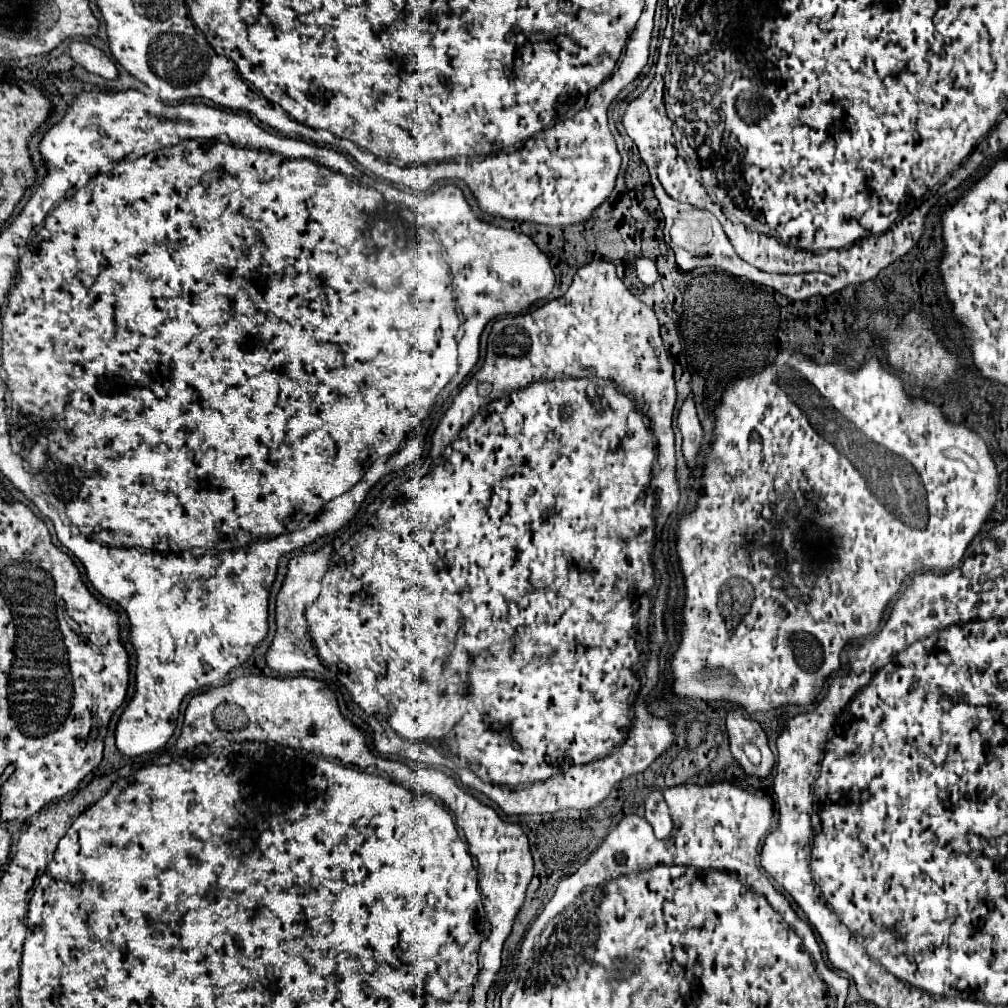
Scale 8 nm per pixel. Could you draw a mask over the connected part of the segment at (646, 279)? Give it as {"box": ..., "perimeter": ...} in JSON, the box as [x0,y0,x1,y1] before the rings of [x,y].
{"box":[636,257,658,285],"perimeter":[[[640,257],[636,261],[636,273],[638,273],[638,279],[644,283],[644,285],[654,285],[658,281],[658,271],[656,271],[656,265],[646,259],[646,257]]]}

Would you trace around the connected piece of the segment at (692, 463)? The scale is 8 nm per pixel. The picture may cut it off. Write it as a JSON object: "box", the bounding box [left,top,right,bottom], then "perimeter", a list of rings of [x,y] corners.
{"box":[678,399,704,471],"perimeter":[[[686,399],[686,403],[682,405],[680,415],[678,415],[678,427],[680,427],[680,433],[684,437],[684,443],[682,443],[684,459],[686,459],[688,467],[694,471],[696,469],[696,455],[700,453],[704,431],[702,431],[702,425],[698,421],[696,407],[694,407],[692,399]]]}

